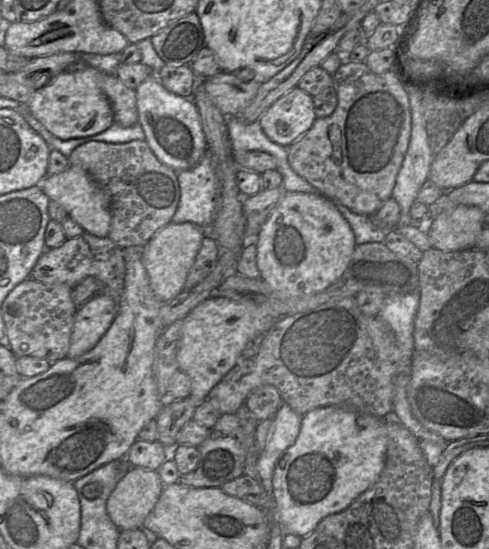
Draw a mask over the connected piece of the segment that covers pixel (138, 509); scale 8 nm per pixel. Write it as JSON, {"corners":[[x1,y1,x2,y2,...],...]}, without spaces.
{"corners":[[132,467,107,500,107,513,119,530,139,529,155,507,164,484,157,471]]}

